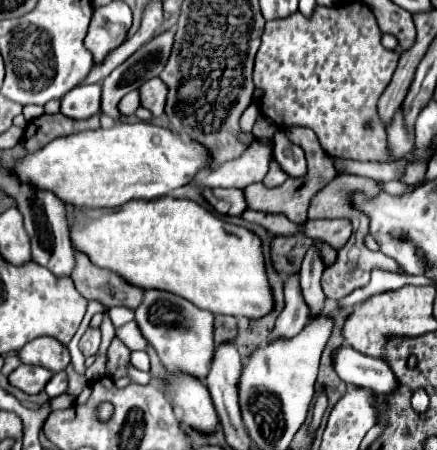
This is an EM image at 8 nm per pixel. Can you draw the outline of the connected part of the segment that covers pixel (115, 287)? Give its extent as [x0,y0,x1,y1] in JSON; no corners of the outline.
[71,253,143,311]

